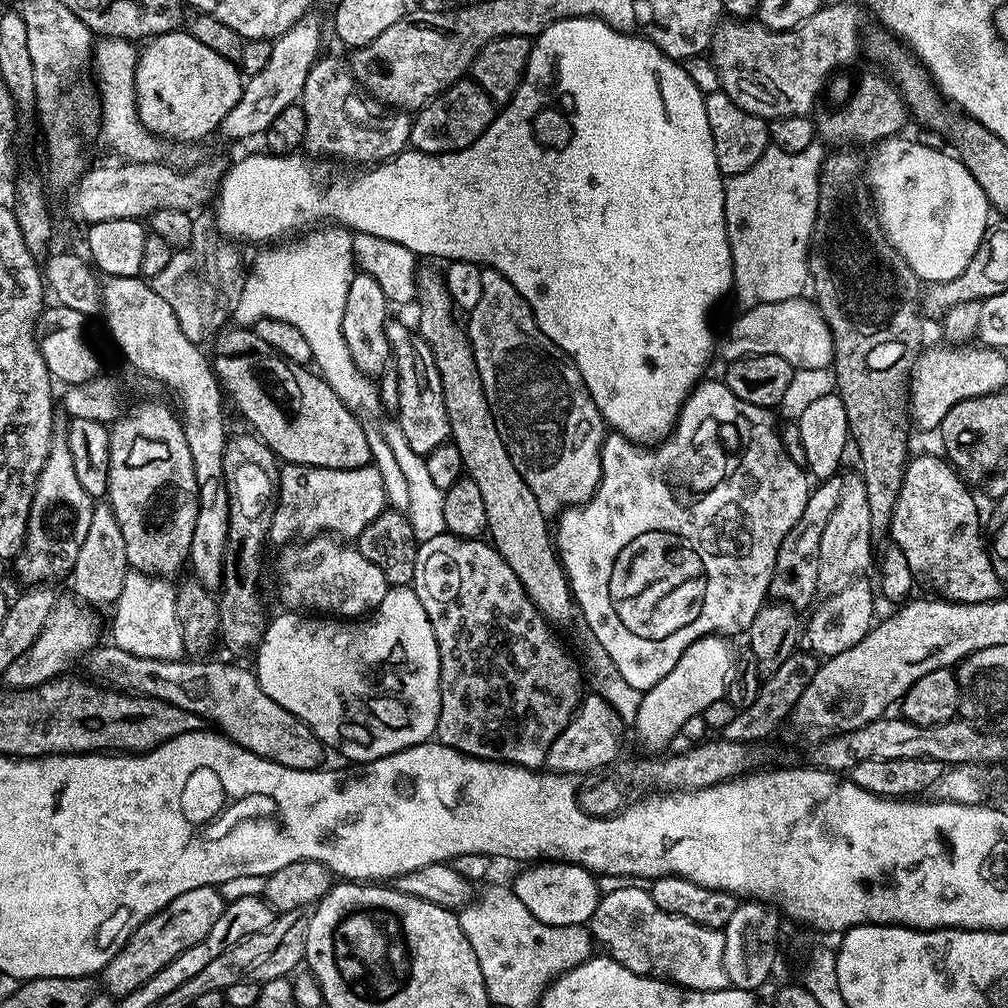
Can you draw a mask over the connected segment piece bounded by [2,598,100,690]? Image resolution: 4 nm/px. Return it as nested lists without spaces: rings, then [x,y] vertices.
[[[57,599],[48,624],[42,630],[42,634],[38,634],[34,646],[30,646],[30,650],[26,650],[26,654],[14,658],[14,662],[10,662],[10,666],[6,666],[6,670],[2,674],[3,687],[8,690],[36,688],[48,680],[55,680],[65,673],[62,671],[74,663],[76,659],[77,663],[97,647],[99,640],[96,639],[100,636],[100,628],[83,610],[86,611],[75,599]]]

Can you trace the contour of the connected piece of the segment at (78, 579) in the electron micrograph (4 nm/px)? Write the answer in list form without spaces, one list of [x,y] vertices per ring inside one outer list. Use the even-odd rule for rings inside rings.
[[[107,502],[97,503],[92,509],[90,531],[87,532],[86,539],[82,542],[78,562],[74,562],[70,573],[72,588],[76,591],[74,593],[75,599],[85,605],[115,605],[118,594],[122,594],[124,579],[129,570],[126,542],[122,542],[122,530],[118,530],[118,522],[114,518],[112,508]]]

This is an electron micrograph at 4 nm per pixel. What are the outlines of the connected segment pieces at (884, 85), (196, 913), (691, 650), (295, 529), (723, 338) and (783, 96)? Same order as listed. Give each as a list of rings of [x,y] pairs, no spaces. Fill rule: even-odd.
[[[881,76],[862,77],[848,108],[842,109],[841,112],[828,112],[825,116],[817,115],[815,117],[814,123],[819,139],[825,145],[860,146],[856,144],[870,144],[869,146],[872,146],[905,131],[903,130],[904,123],[910,120],[908,103],[904,101],[904,95],[891,79]]]
[[[198,886],[198,890],[186,890],[186,894],[178,894],[178,898],[170,902],[170,906],[166,906],[161,912],[150,917],[145,924],[135,928],[124,941],[122,950],[118,950],[114,958],[110,958],[102,973],[103,991],[105,988],[112,998],[119,998],[138,990],[138,986],[154,978],[154,974],[158,974],[158,970],[162,970],[166,962],[178,958],[182,950],[190,950],[190,946],[206,938],[206,934],[210,934],[214,927],[214,922],[222,918],[225,903],[224,895],[216,886]]]
[[[713,634],[695,640],[684,651],[682,658],[674,662],[674,670],[658,682],[649,692],[639,697],[640,705],[636,708],[636,736],[648,748],[664,748],[672,739],[678,736],[686,717],[684,703],[687,700],[702,700],[708,702],[713,699],[712,688],[723,685],[738,667],[736,648],[729,637],[724,634]]]
[[[284,464],[278,472],[276,508],[272,511],[272,524],[268,527],[268,540],[276,546],[284,546],[301,538],[331,534],[336,538],[355,538],[374,522],[378,514],[386,510],[382,474],[374,467],[366,468],[319,468],[301,464]]]
[[[797,298],[786,302],[759,304],[753,308],[741,311],[741,316],[725,330],[719,333],[714,344],[714,352],[724,362],[740,360],[744,356],[761,356],[774,354],[778,358],[786,358],[793,369],[824,368],[833,363],[832,335],[817,310],[815,303],[807,299]]]
[[[825,3],[823,8],[814,14],[814,18],[806,18],[804,24],[785,32],[771,32],[759,22],[727,22],[721,23],[712,35],[710,59],[717,68],[720,87],[728,97],[742,110],[755,116],[771,118],[774,116],[807,116],[813,110],[824,83],[832,76],[835,68],[848,64],[862,48],[862,32],[860,36],[860,12],[862,8],[856,4]]]

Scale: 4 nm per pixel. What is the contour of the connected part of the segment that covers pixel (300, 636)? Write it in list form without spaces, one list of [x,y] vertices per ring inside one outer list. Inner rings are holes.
[[[410,586],[389,587],[386,598],[367,618],[360,618],[353,622],[348,618],[325,618],[320,614],[305,614],[299,610],[281,611],[281,616],[276,616],[267,621],[260,643],[254,649],[256,664],[254,671],[256,680],[282,706],[282,710],[288,710],[290,714],[297,716],[320,739],[325,749],[341,752],[348,762],[367,762],[386,758],[395,752],[406,750],[410,746],[427,744],[436,735],[438,726],[438,714],[440,713],[440,655],[438,654],[438,642],[434,638],[434,630],[430,626],[430,618],[426,610],[422,610],[422,602],[418,602],[418,594]]]

